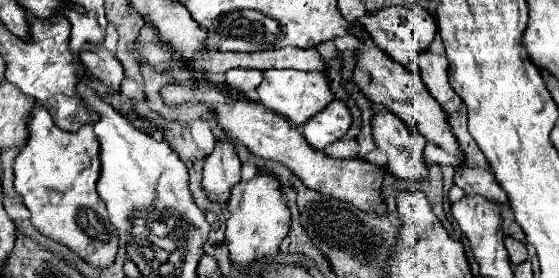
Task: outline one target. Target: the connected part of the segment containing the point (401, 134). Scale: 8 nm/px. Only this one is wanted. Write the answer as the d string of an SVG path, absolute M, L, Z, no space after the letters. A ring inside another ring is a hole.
M376 109L372 115L372 137L378 149L388 155L388 171L406 181L422 181L426 177L426 163L422 157L424 137L414 129L404 125L390 111Z

